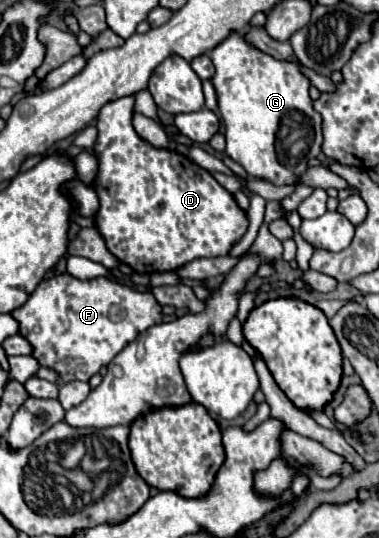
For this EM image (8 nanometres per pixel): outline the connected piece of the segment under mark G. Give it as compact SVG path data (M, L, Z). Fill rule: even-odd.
M231 33L231 37L217 45L209 57L215 65L213 85L219 97L219 111L227 127L225 153L237 161L249 177L263 179L273 185L297 185L307 161L319 155L323 141L321 115L313 109L313 101L309 97L309 79L299 71L297 63L277 61L271 55L253 49L239 33Z

